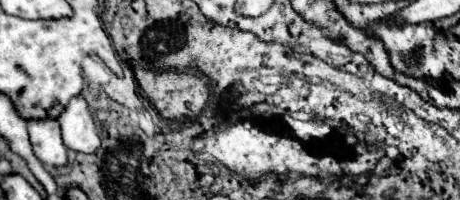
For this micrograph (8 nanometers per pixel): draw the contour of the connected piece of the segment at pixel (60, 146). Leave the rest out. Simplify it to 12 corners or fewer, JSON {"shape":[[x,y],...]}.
{"shape":[[56,119],[28,121],[34,155],[46,165],[66,165]]}

